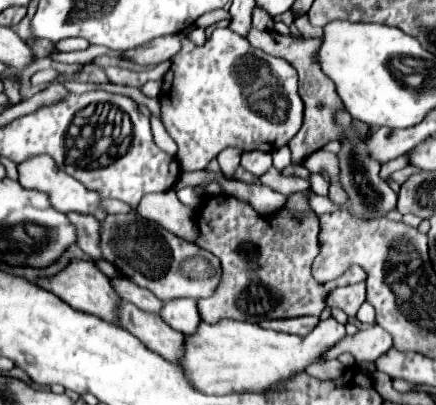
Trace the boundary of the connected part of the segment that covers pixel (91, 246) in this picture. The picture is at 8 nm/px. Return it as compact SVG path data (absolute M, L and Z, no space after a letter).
M67 214L77 230L77 246L91 258L101 258L99 254L99 222L91 214Z

